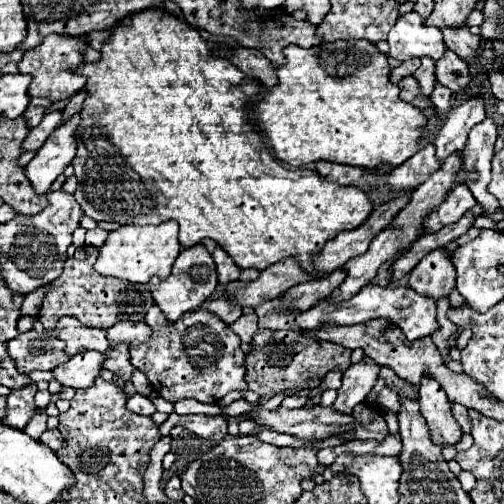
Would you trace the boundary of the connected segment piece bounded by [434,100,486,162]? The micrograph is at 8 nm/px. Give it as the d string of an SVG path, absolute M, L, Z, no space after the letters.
M468 100L460 104L458 108L448 112L446 124L438 132L434 146L436 146L436 158L444 162L452 152L466 146L468 132L472 126L482 122L486 118L484 114L484 102L482 100Z

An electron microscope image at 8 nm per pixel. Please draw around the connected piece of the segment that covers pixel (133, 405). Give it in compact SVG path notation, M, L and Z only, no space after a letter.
M142 394L130 396L128 402L126 402L126 406L128 406L128 410L132 410L136 414L144 414L144 416L152 416L156 412L154 404L146 396L142 396Z

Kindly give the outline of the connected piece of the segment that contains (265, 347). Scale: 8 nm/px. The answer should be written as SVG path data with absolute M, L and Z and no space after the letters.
M262 330L252 340L252 350L246 356L246 384L248 390L256 392L260 398L270 392L282 392L304 386L308 380L322 378L328 372L344 372L350 366L350 350L336 346L332 342L316 340L294 330Z

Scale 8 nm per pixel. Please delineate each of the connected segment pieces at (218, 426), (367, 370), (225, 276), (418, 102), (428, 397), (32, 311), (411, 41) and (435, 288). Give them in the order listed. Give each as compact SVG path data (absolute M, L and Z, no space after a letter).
M172 412L168 420L160 424L160 434L168 436L174 426L182 426L206 440L212 440L212 444L218 444L228 434L226 424L228 420L224 416L178 416Z
M364 358L360 364L352 364L344 376L342 386L338 388L338 398L332 404L332 410L340 410L342 414L352 414L354 406L364 402L366 394L372 390L378 378L380 366L372 362L372 358Z
M216 246L216 250L212 252L212 256L214 256L214 262L216 262L216 270L218 270L218 280L220 282L228 284L232 280L238 280L238 276L240 276L242 270L232 262L232 258L228 256L226 250L222 250L220 246Z
M414 76L402 78L402 80L398 82L398 86L400 86L400 98L402 98L404 102L408 102L408 104L412 104L412 106L416 106L416 108L424 108L424 106L426 106L426 100L420 96L420 92L418 92L418 82L414 80Z
M422 378L420 382L420 412L430 428L432 442L438 446L456 444L462 436L462 428L450 412L450 402L446 392L434 378Z
M50 284L48 286L42 286L40 290L34 290L32 294L26 294L26 298L24 298L24 302L22 302L22 314L26 316L36 316L38 314L38 310L40 310L40 306L42 306L42 300L44 300L44 294L48 292L48 288L50 288Z
M414 10L398 18L388 34L388 44L390 56L396 60L408 60L414 56L430 56L432 60L438 60L446 50L442 32L438 28L424 26L424 20Z
M436 248L428 256L424 256L410 272L408 284L418 294L426 294L436 300L448 296L450 290L456 286L456 272L446 250Z

